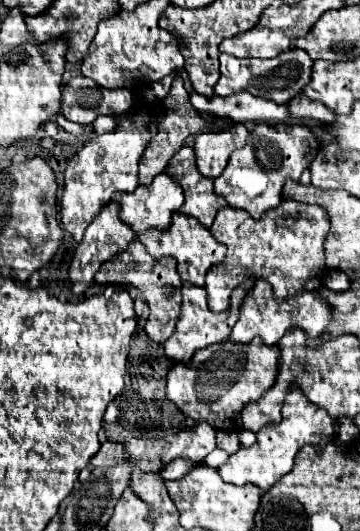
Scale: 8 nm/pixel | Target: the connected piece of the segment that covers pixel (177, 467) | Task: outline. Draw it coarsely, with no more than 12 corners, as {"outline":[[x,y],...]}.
{"outline":[[173,460],[161,470],[163,480],[181,480],[195,468],[195,462]]}

